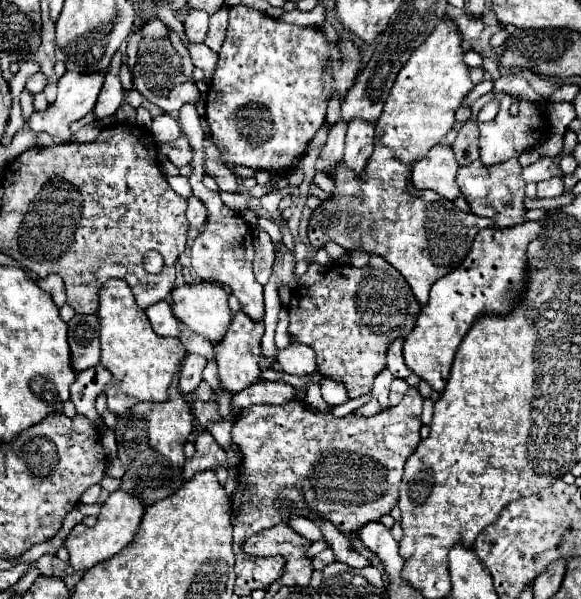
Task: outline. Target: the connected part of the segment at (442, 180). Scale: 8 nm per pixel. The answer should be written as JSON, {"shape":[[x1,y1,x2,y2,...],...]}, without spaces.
{"shape":[[434,146,422,160,412,166,412,184,418,190,434,190,446,200,454,200,460,194,456,186,458,162,450,146]]}

